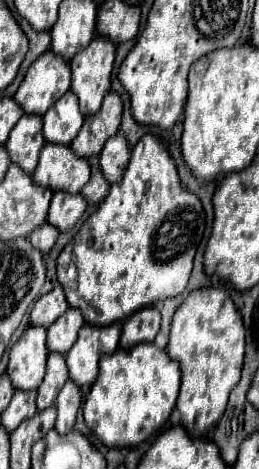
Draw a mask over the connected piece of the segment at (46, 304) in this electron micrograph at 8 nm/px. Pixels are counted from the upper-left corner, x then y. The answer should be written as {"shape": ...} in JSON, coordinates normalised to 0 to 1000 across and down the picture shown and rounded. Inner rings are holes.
{"shape":[[[212,610],[197,623],[181,623],[174,631],[158,631],[127,661],[120,661],[120,691],[127,695],[166,695],[181,699],[189,691],[205,691],[236,670],[251,670],[251,661],[266,657],[243,614]]]}

